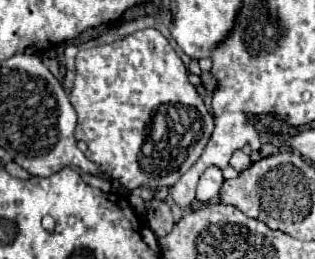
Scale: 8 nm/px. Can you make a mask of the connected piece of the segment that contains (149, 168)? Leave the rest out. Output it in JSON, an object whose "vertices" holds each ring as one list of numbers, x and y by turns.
{"vertices":[[154,28,138,30,106,46,80,50,70,100,78,112,76,140,88,144,86,158,92,160,102,174,118,180,128,190,140,186,170,188,176,184,200,158,214,130,212,112,208,112,202,96,188,82,188,68,170,42]]}

